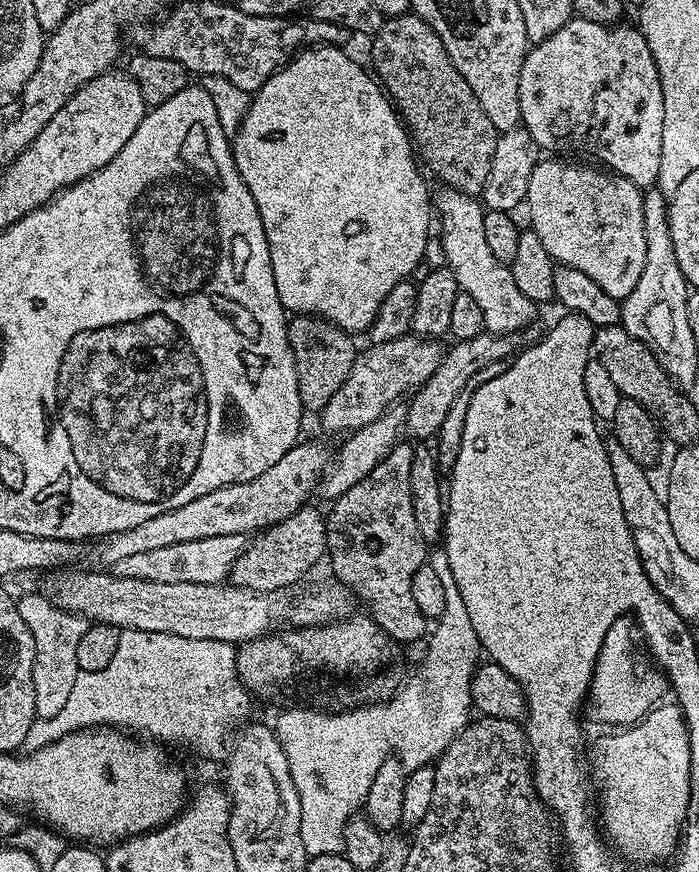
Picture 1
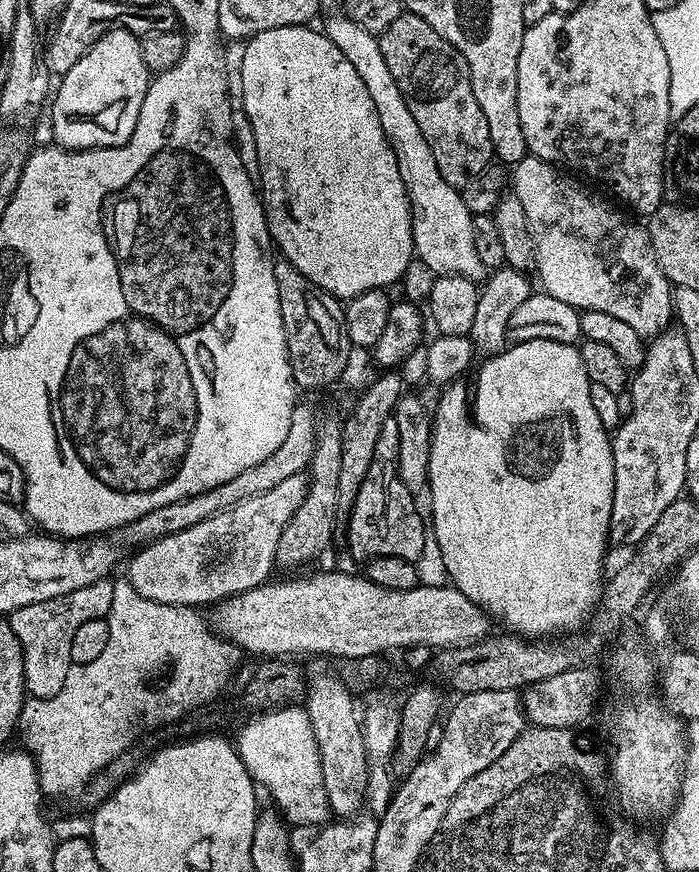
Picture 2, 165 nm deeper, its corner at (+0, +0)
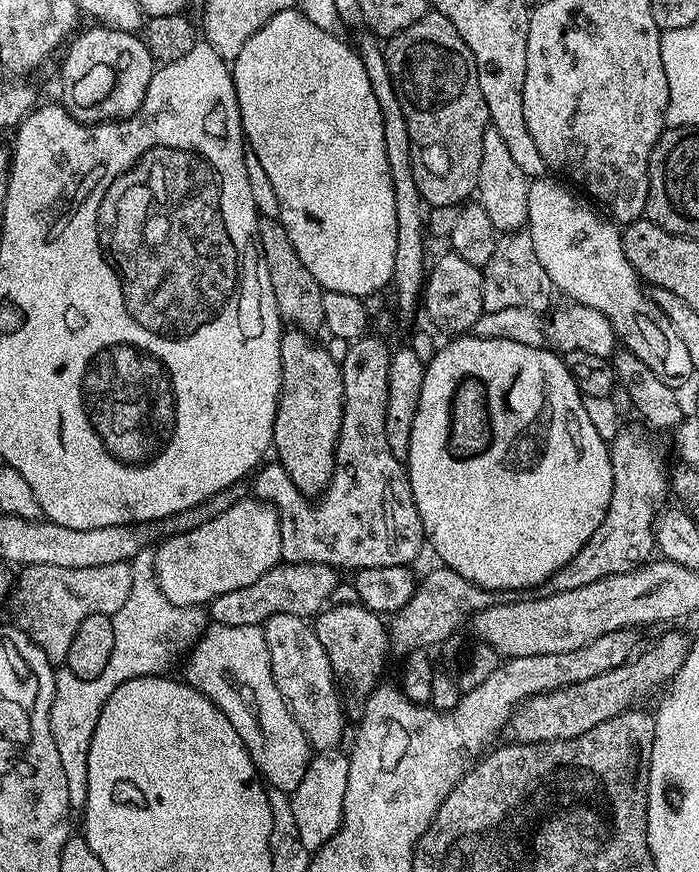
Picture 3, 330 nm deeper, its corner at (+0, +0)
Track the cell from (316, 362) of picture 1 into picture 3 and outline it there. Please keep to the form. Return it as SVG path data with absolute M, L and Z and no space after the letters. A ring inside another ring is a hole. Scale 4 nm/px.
M272 218L272 220L257 219L256 240L262 257L262 268L270 278L270 286L274 290L281 321L288 323L289 320L292 323L289 325L301 332L316 334L317 331L319 333L324 326L322 318L324 289L314 278L314 274L310 274L310 270L306 270L306 266L302 266L302 258L298 258L283 224L276 218Z

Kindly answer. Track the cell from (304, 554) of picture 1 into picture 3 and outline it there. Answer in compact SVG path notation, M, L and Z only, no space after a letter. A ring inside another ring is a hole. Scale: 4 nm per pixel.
M288 330L280 338L282 358L282 382L280 397L274 418L272 448L277 452L278 463L290 474L290 482L305 498L319 497L332 481L332 471L336 465L336 443L340 437L342 414L344 413L344 387L337 357L332 357L320 344L315 344L309 333Z

